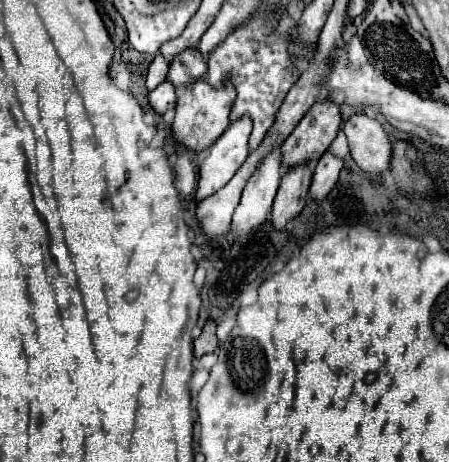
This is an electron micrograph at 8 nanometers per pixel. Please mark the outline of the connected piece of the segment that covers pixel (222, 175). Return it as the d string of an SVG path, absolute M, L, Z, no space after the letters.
M245 116L243 120L233 122L227 128L227 132L223 132L221 138L211 146L209 156L203 160L199 168L199 188L195 192L195 200L203 200L211 196L233 178L233 174L249 154L247 140L251 128L253 124Z

